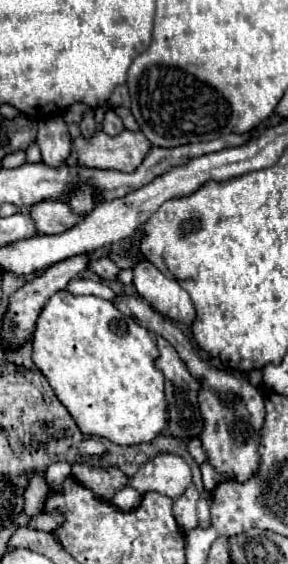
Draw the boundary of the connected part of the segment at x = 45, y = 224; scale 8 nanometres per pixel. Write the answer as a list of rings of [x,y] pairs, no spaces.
[[[39,202],[31,208],[31,216],[41,234],[63,234],[85,218],[67,202]]]

